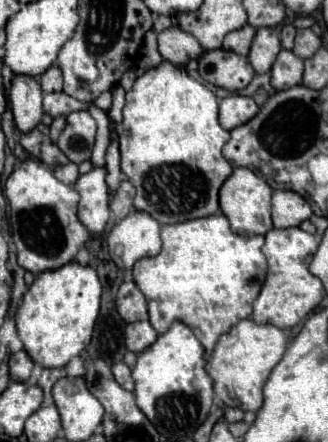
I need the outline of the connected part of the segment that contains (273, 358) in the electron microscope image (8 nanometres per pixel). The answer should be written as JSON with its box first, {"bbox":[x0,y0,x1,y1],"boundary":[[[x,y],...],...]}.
{"bbox":[206,320,286,412],"boundary":[[[242,320],[238,322],[236,326],[230,328],[230,332],[222,334],[216,342],[216,348],[212,350],[212,354],[208,356],[208,364],[206,364],[206,370],[208,374],[214,378],[214,392],[216,396],[230,408],[240,408],[244,412],[252,410],[252,412],[258,412],[260,406],[262,406],[262,388],[272,372],[272,368],[280,362],[284,350],[286,350],[286,334],[272,326],[272,324],[254,324],[252,320]]]}

